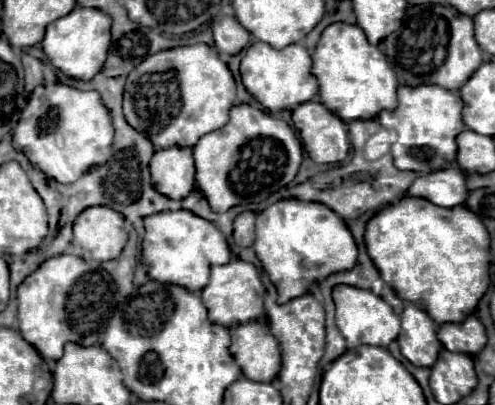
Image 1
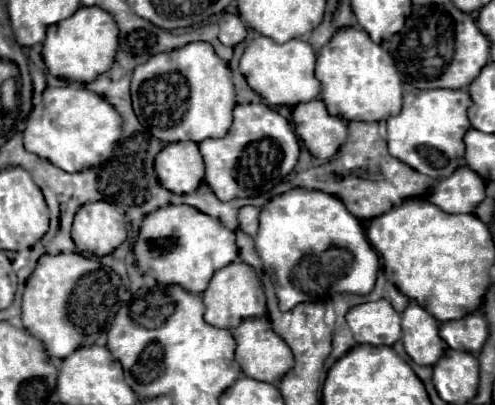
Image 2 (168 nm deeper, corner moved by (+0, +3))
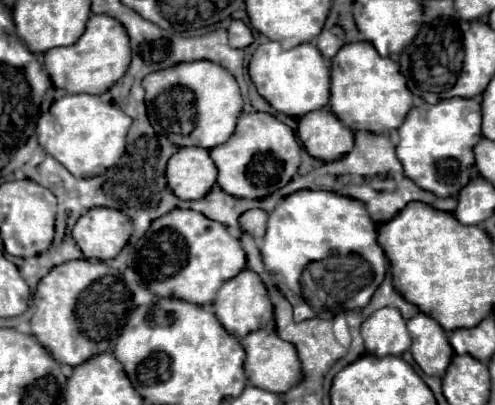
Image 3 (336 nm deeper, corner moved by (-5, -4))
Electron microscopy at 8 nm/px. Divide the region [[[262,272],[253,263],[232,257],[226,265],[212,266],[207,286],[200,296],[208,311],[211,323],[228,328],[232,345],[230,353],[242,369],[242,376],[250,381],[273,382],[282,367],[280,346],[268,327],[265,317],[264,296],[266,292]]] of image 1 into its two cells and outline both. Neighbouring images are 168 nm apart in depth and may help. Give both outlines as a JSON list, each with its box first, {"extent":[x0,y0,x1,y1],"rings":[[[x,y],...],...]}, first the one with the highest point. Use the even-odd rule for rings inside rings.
[{"extent":[200,257,266,328],"rings":[[[232,257],[226,265],[212,266],[207,286],[200,291],[200,296],[208,311],[208,319],[211,323],[223,325],[226,328],[234,328],[240,324],[265,317],[264,296],[266,292],[262,272],[253,263],[247,263]]]},{"extent":[228,319,282,383],"rings":[[[266,319],[254,320],[228,328],[232,345],[230,353],[235,362],[242,369],[242,376],[250,381],[262,383],[273,382],[282,367],[280,346],[275,336],[271,333]]]}]

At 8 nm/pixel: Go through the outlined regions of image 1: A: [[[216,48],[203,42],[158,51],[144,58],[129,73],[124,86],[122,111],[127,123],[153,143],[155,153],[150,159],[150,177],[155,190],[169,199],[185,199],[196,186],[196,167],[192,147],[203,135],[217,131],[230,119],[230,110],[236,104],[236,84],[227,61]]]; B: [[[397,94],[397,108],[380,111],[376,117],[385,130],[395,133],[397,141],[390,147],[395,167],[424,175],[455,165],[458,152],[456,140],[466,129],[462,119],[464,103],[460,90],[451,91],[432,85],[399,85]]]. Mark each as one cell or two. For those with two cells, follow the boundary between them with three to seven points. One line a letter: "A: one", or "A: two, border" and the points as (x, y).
A: two, border (191, 148), (174, 145), (156, 150)
B: one

